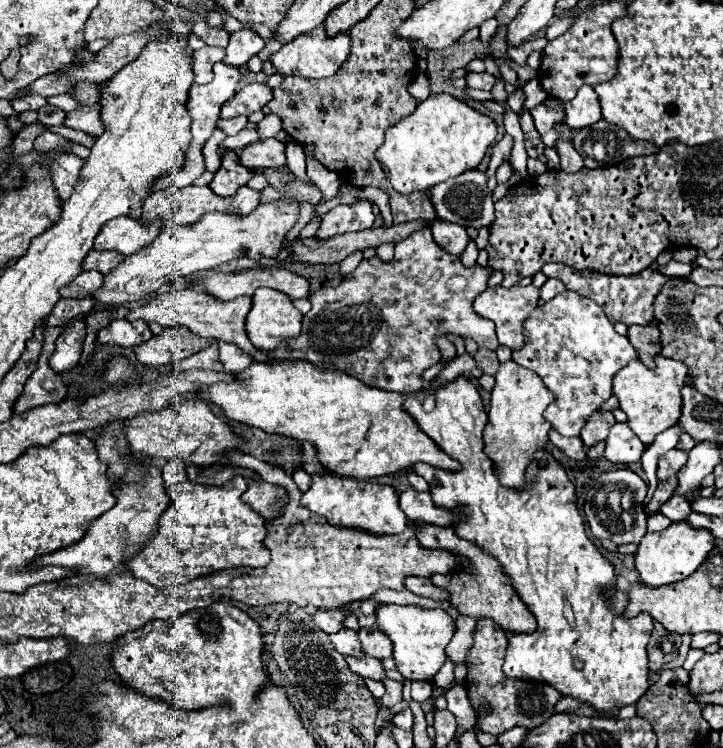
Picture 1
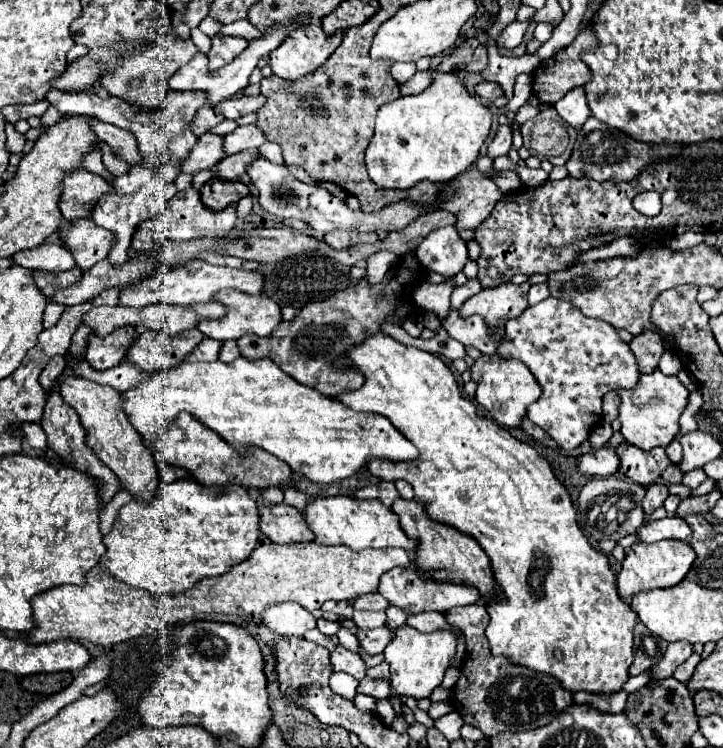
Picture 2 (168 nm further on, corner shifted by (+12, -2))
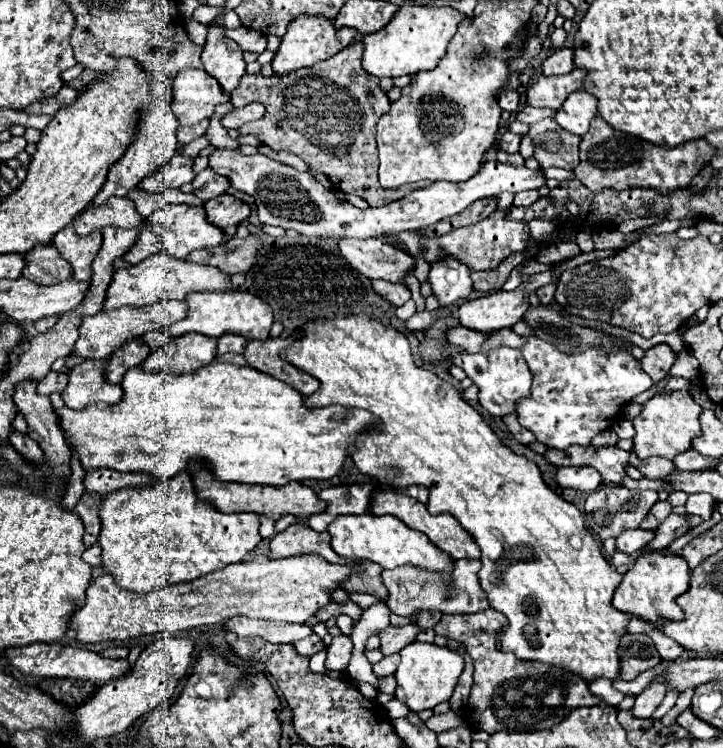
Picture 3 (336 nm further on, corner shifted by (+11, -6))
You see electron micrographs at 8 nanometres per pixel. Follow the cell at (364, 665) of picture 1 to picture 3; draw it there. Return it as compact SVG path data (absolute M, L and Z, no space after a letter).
M335 636L331 644L327 646L327 658L325 658L325 668L327 670L339 670L343 672L349 664L353 650L353 642L349 636Z

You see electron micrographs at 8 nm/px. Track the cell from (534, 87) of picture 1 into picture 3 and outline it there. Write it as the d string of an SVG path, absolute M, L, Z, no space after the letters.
M505 132L501 136L501 142L499 142L499 148L513 154L513 152L519 152L519 144L521 144L521 136L519 134L513 134L513 132Z

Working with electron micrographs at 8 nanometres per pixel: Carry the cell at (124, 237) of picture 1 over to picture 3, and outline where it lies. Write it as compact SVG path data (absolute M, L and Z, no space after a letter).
M71 226L63 228L53 238L53 246L63 254L67 262L73 266L73 280L89 282L91 278L91 262L99 252L103 236L93 232L89 236L77 236Z

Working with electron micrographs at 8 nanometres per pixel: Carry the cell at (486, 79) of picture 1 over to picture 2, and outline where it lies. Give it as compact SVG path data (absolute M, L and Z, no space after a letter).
M480 82L480 84L476 84L474 94L480 96L480 98L486 98L488 102L494 102L494 100L496 100L498 96L502 96L504 92L502 92L500 84L494 84L494 82Z

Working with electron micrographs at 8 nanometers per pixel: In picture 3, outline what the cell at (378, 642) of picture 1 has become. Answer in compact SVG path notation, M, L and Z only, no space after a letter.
M411 622L411 624L407 624L407 626L401 626L401 628L387 626L385 630L379 632L381 652L383 652L385 656L399 652L401 648L405 648L407 644L411 644L411 642L415 640L415 636L417 636L419 630L421 630L421 628L419 628L415 622Z

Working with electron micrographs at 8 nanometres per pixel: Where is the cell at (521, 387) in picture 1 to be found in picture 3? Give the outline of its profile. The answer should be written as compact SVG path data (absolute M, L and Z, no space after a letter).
M499 346L497 350L489 350L489 354L461 352L461 354L457 354L457 358L453 358L453 362L457 366L461 366L467 372L467 376L479 386L479 402L493 416L501 418L505 414L515 412L515 402L523 396L529 396L533 374L531 374L521 350Z

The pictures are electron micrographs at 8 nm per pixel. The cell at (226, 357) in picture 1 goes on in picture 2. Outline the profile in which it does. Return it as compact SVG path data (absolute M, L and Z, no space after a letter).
M224 342L222 344L222 350L220 350L220 360L222 362L232 362L240 356L240 350L236 346L236 342Z

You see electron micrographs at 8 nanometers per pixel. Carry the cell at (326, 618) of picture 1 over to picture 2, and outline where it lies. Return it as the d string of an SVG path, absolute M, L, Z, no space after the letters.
M292 602L270 606L262 614L262 622L278 634L288 634L298 638L302 638L306 630L316 628L316 618L312 616L312 612L302 610L302 606L296 606Z

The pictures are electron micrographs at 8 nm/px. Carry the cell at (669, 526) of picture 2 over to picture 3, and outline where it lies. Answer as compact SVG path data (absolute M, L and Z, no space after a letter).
M641 528L625 530L625 534L617 536L615 548L625 554L635 554L635 552L643 550L651 538L653 538L653 530L641 530Z

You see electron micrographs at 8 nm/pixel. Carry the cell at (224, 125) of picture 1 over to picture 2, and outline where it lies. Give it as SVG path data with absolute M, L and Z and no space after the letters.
M204 106L204 108L198 110L196 118L192 120L192 132L194 132L196 136L206 134L206 132L210 132L210 128L214 128L214 126L216 126L218 122L222 122L222 120L224 120L224 118L222 118L220 114L216 114L216 118L214 118L212 106Z

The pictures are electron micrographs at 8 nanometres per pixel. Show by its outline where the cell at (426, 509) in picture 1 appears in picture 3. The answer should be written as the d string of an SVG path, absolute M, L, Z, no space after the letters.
M357 482L349 486L331 486L319 492L319 498L329 504L329 508L321 514L315 514L307 520L307 524L315 532L325 532L329 522L341 514L365 514L369 506L369 498L375 492L373 484Z

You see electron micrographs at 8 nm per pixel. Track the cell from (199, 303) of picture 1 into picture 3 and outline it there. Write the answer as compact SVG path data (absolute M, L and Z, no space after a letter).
M171 300L165 302L155 302L149 306L121 306L117 310L101 310L93 316L81 318L79 326L79 340L75 342L75 356L81 358L93 358L93 360L105 360L111 354L115 354L125 342L143 336L145 332L151 330L163 330L173 324L173 312L167 304L173 304Z

